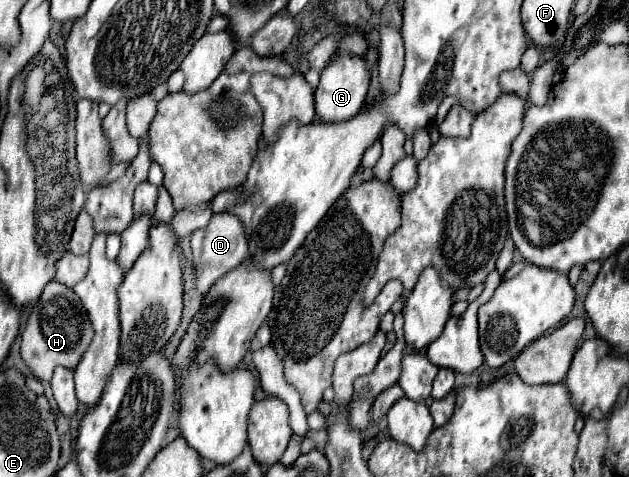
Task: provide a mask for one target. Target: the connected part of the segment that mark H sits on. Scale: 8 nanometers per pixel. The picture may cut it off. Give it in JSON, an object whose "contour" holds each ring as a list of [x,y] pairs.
{"contour":[[[53,280],[45,286],[43,296],[31,310],[31,316],[23,332],[21,356],[25,364],[31,368],[33,376],[37,376],[39,380],[51,380],[55,366],[75,368],[85,350],[89,348],[91,340],[93,340],[93,326],[89,326],[89,316],[85,308],[81,308],[77,294],[65,284]]]}

